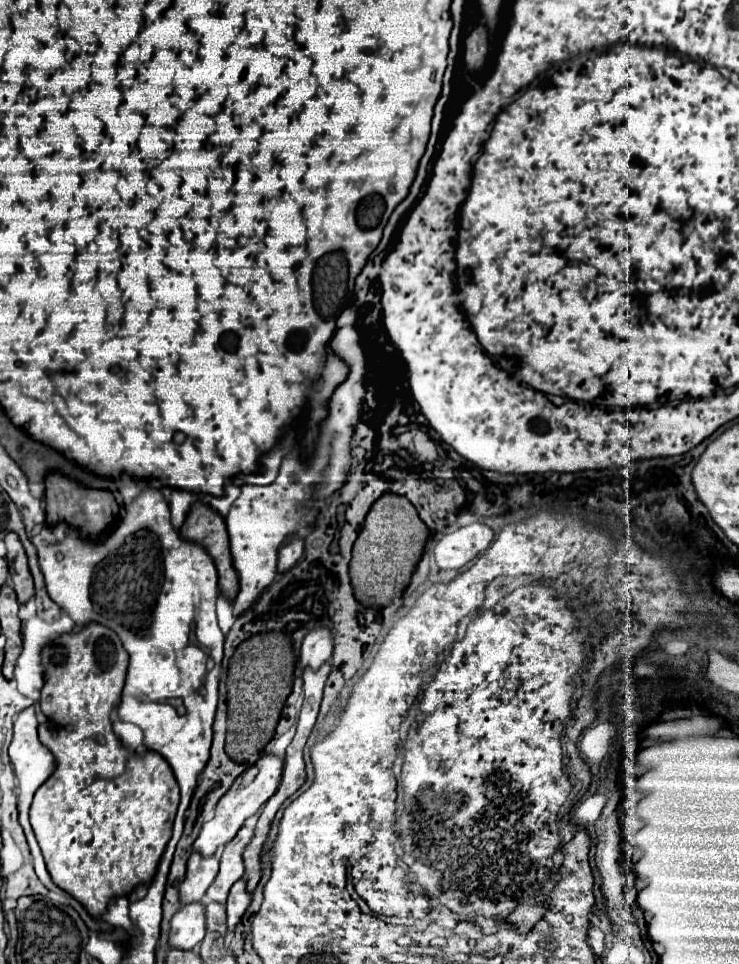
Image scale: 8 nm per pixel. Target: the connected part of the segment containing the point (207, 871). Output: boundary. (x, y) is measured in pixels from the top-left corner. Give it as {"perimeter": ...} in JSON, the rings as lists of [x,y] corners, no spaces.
{"perimeter":[[[191,853],[187,861],[185,879],[179,887],[181,907],[203,901],[209,885],[217,877],[217,871],[219,871],[219,853],[213,857],[201,857],[199,853]]]}

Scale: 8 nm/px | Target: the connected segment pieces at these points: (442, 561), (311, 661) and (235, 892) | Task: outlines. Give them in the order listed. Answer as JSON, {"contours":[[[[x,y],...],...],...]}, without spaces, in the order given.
{"contours":[[[[481,521],[459,527],[455,533],[445,535],[435,547],[435,559],[441,569],[459,569],[475,555],[485,551],[493,541],[493,529]]],[[[327,627],[311,631],[301,647],[299,655],[299,665],[301,669],[313,669],[317,671],[325,661],[331,659],[333,653],[333,641],[331,641],[331,631]]],[[[239,879],[231,891],[229,891],[229,899],[227,899],[227,933],[231,933],[235,929],[235,925],[239,923],[239,919],[243,917],[243,913],[247,911],[251,897],[245,891],[245,883],[247,879]]]]}

